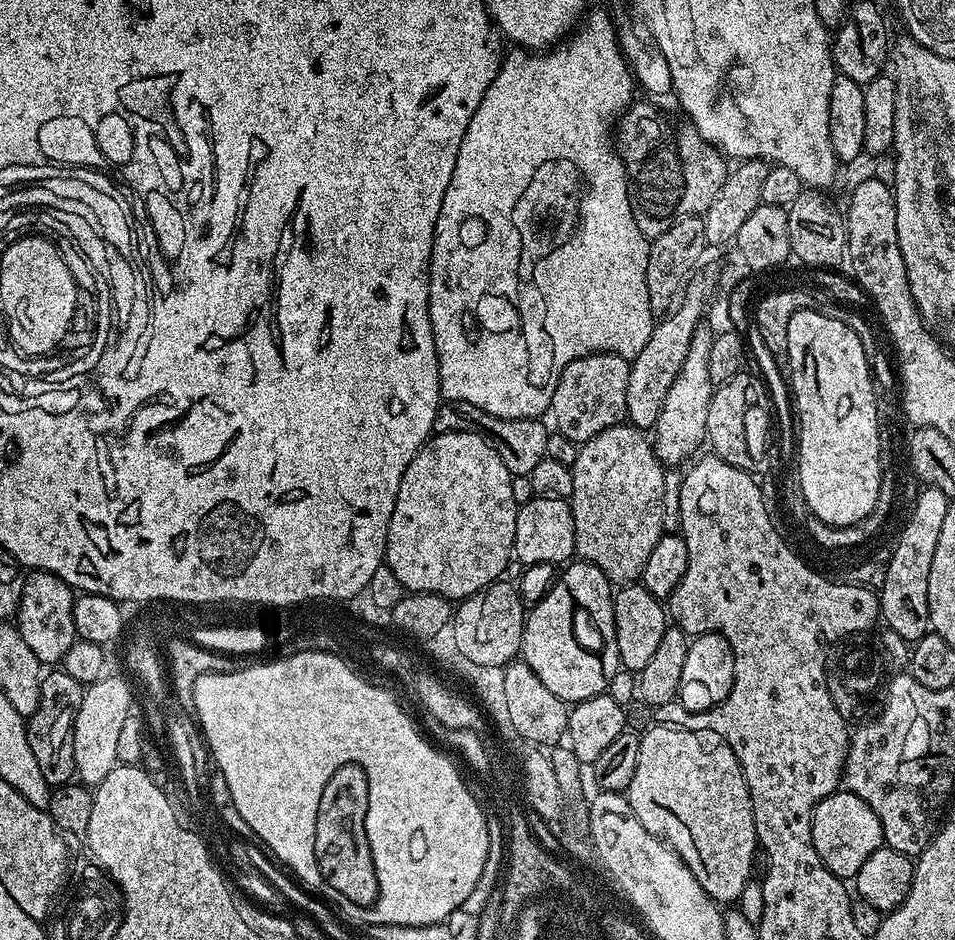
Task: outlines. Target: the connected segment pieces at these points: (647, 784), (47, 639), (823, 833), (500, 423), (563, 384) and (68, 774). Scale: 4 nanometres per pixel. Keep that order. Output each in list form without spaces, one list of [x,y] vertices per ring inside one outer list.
[[[666,724],[649,728],[641,735],[638,766],[626,795],[638,822],[680,855],[709,898],[720,906],[732,906],[739,901],[742,890],[753,879],[752,863],[756,852],[758,856],[758,841],[752,799],[742,766],[721,736],[710,730],[686,730]]]
[[[29,571],[24,576],[20,605],[14,617],[14,625],[22,640],[30,646],[41,665],[56,666],[63,661],[66,650],[78,637],[74,626],[74,602],[77,593],[62,578],[49,572]]]
[[[837,790],[816,804],[812,815],[812,845],[814,850],[818,850],[818,858],[822,858],[824,868],[833,872],[839,880],[848,882],[856,877],[858,870],[862,870],[866,858],[870,858],[874,850],[885,847],[882,822],[878,822],[878,814],[874,814],[874,810],[870,810],[870,806],[854,792]]]
[[[444,400],[434,418],[433,433],[469,432],[478,434],[502,458],[502,466],[510,470],[512,476],[529,476],[548,455],[546,442],[548,441],[549,425],[543,419],[535,420],[503,420],[497,416],[486,414],[486,410],[478,410],[478,406],[470,406],[470,402],[461,400]]]
[[[595,352],[570,362],[558,378],[552,399],[550,417],[555,431],[579,446],[602,434],[602,430],[621,423],[625,419],[626,382],[630,382],[629,361],[613,352]]]
[[[52,670],[41,682],[40,706],[32,716],[27,717],[26,727],[30,750],[34,750],[34,762],[42,770],[49,786],[59,786],[73,779],[74,766],[74,718],[76,708],[84,697],[84,688],[69,672]]]

